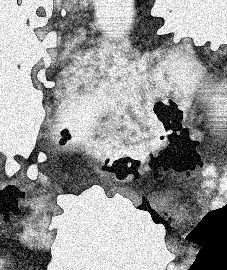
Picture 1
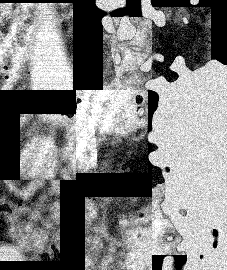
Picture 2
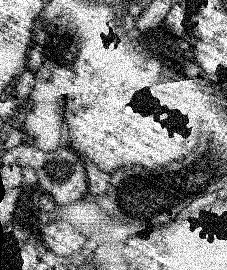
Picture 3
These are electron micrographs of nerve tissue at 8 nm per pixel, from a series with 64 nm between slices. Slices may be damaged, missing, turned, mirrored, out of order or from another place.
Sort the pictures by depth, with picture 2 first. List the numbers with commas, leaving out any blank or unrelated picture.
2, 3, 1

